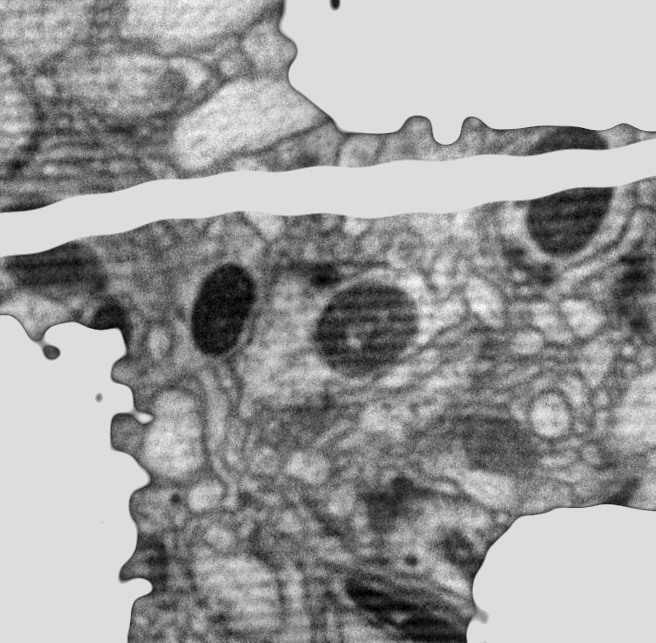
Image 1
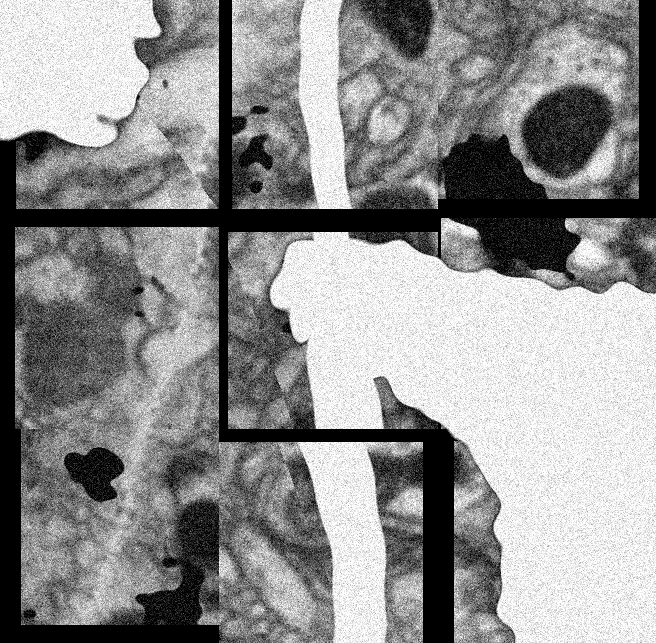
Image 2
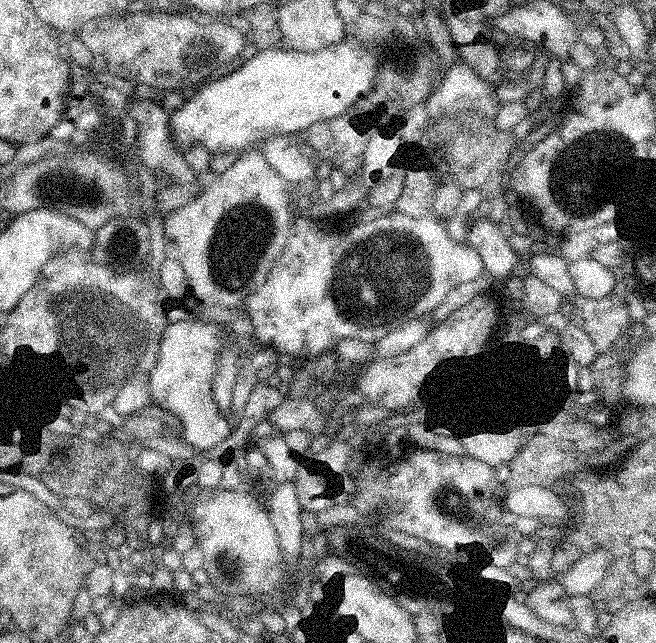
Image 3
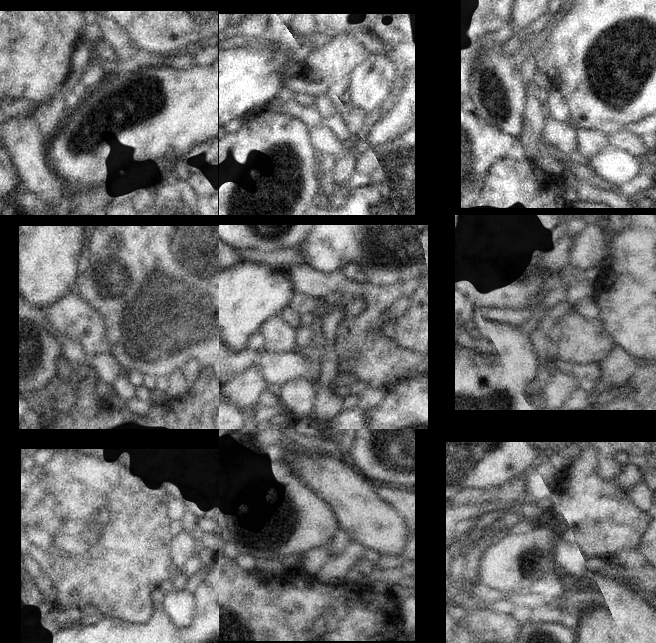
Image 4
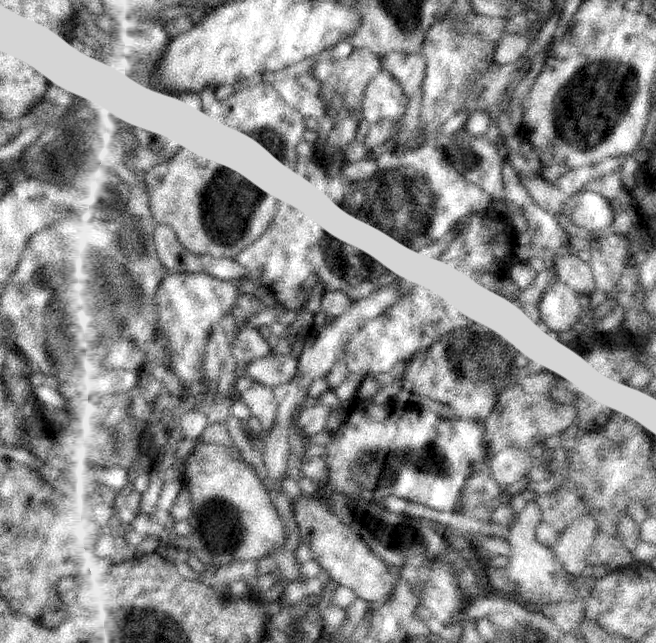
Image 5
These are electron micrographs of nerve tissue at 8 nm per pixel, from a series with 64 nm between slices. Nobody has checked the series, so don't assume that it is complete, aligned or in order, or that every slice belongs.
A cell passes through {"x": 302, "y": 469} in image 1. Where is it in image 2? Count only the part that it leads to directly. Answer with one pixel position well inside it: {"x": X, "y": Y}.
{"x": 240, "y": 417}

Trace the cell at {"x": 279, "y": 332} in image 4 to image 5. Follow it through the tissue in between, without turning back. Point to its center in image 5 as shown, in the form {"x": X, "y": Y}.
{"x": 249, "y": 344}

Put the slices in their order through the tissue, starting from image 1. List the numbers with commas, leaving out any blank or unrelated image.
1, 3, 5, 2, 4

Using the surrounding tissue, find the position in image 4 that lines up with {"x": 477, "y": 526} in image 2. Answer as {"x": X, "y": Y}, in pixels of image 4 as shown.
{"x": 532, "y": 494}

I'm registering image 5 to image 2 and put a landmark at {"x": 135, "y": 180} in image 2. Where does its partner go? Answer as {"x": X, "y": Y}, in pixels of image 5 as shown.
{"x": 154, "y": 147}

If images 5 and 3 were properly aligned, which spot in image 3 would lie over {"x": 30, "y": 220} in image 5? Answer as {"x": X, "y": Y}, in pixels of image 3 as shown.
{"x": 40, "y": 247}

